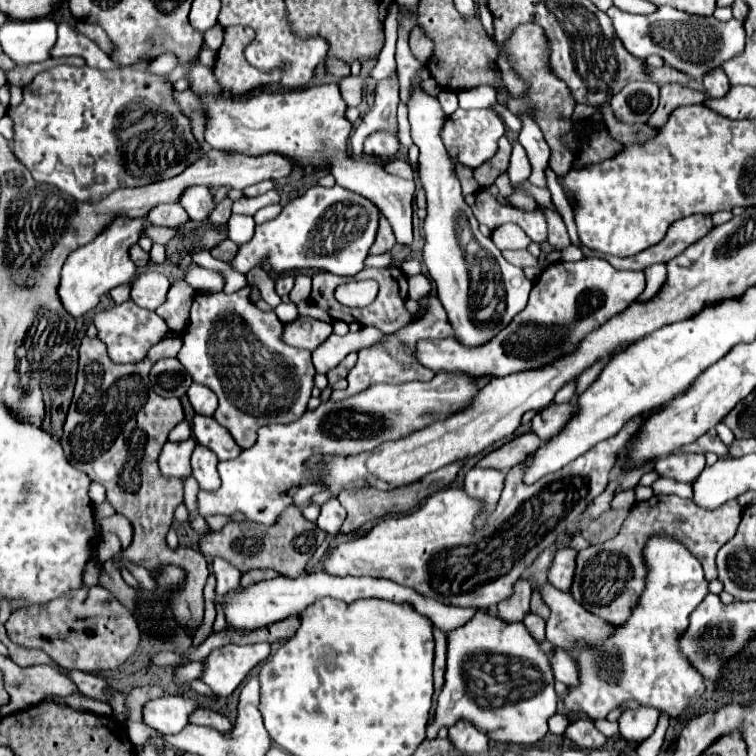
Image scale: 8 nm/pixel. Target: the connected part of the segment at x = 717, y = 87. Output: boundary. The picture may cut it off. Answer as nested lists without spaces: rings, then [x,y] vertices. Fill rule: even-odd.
[[[717,69],[717,71],[711,71],[709,75],[705,75],[703,85],[705,85],[709,97],[723,97],[723,95],[727,95],[727,91],[731,87],[723,69]]]

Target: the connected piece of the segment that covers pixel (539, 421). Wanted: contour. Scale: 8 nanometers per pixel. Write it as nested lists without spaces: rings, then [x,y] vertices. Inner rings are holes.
[[[575,399],[567,403],[551,403],[545,409],[541,409],[535,417],[533,417],[533,433],[537,433],[543,441],[551,439],[551,435],[557,435],[557,431],[561,431],[567,425],[567,419],[571,419],[571,411],[575,409]]]

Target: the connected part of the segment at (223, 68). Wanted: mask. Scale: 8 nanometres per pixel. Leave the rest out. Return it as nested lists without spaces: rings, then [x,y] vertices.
[[[227,27],[225,29],[225,41],[217,53],[215,75],[223,91],[227,91],[227,95],[247,93],[255,85],[275,83],[279,79],[279,71],[273,71],[267,75],[247,63],[243,51],[254,37],[255,32],[251,27]]]

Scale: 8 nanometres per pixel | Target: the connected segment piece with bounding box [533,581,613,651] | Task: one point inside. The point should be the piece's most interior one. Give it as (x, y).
(569, 625)

